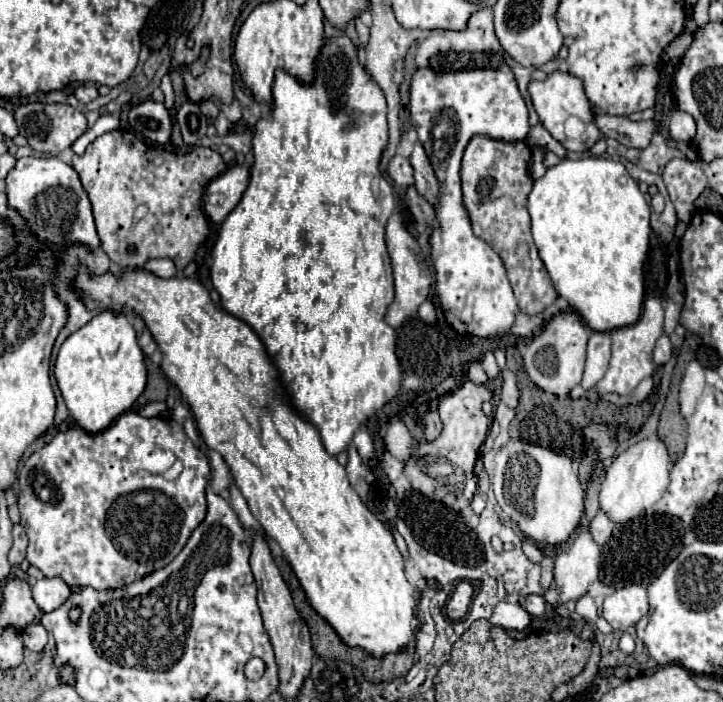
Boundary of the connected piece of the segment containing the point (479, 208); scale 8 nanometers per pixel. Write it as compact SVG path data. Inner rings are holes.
M473 136L465 148L461 166L463 204L469 212L473 232L489 242L501 256L519 308L529 316L543 312L559 296L531 238L531 218L527 212L527 196L533 188L529 174L531 156L533 150L527 142L503 142L487 136Z

